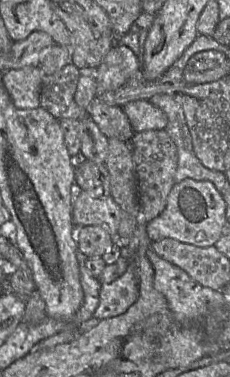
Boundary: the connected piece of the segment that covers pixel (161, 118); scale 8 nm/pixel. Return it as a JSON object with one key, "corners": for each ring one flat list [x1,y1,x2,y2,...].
{"corners":[[135,100,123,106,134,132,164,129,167,115,149,100]]}

